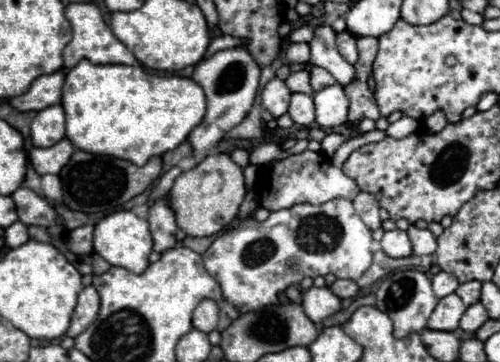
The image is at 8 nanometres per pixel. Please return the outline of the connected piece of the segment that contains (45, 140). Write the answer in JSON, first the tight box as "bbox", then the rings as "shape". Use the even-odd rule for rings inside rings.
{"bbox":[30,105,66,147],"shape":[[[52,105],[38,111],[30,125],[30,135],[36,147],[52,147],[58,143],[66,135],[64,109],[60,105]]]}

